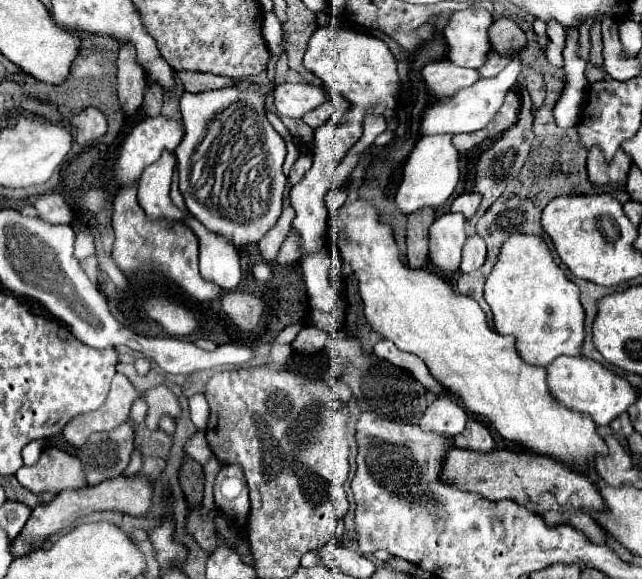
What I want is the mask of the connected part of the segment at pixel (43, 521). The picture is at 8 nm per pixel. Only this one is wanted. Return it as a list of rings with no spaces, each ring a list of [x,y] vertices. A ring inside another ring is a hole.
[[[118,475],[116,479],[102,481],[100,485],[62,491],[50,503],[42,503],[36,509],[32,509],[32,515],[26,521],[24,529],[20,531],[20,535],[10,545],[10,553],[14,557],[22,557],[34,549],[40,549],[42,543],[52,533],[66,529],[68,525],[72,525],[82,515],[88,515],[94,511],[120,511],[120,513],[130,513],[130,515],[144,515],[150,509],[150,503],[152,503],[152,487],[144,477],[122,477],[122,475]]]

